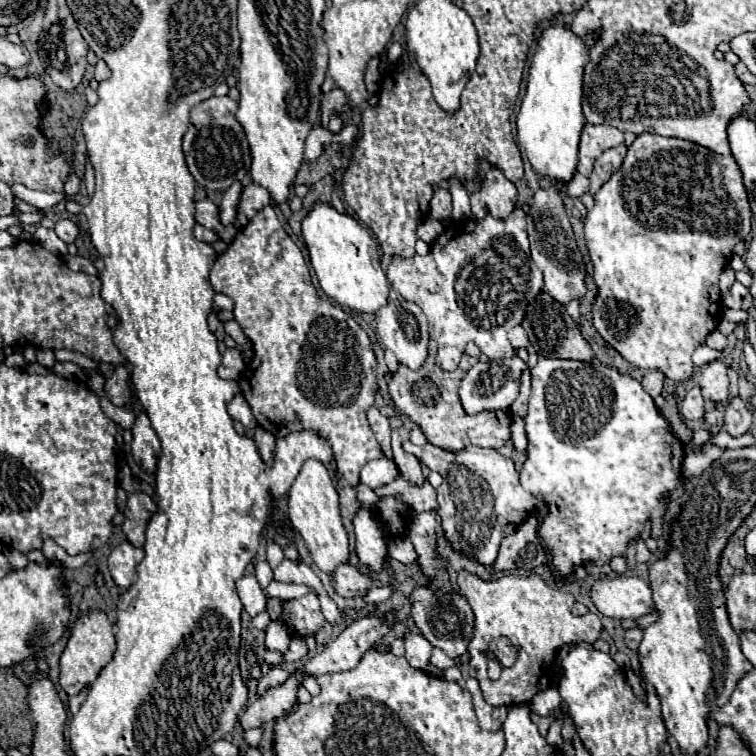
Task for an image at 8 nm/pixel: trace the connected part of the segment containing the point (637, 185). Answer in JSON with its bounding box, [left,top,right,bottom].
[584,133,750,383]

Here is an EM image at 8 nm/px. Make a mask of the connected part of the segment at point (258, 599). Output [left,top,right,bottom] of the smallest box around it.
[236,575,266,617]

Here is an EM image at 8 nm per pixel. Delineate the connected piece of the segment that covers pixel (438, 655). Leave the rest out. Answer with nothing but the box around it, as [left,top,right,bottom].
[430,649,456,671]

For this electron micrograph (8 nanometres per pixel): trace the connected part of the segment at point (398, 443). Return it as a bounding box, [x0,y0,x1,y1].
[392,429,426,485]

